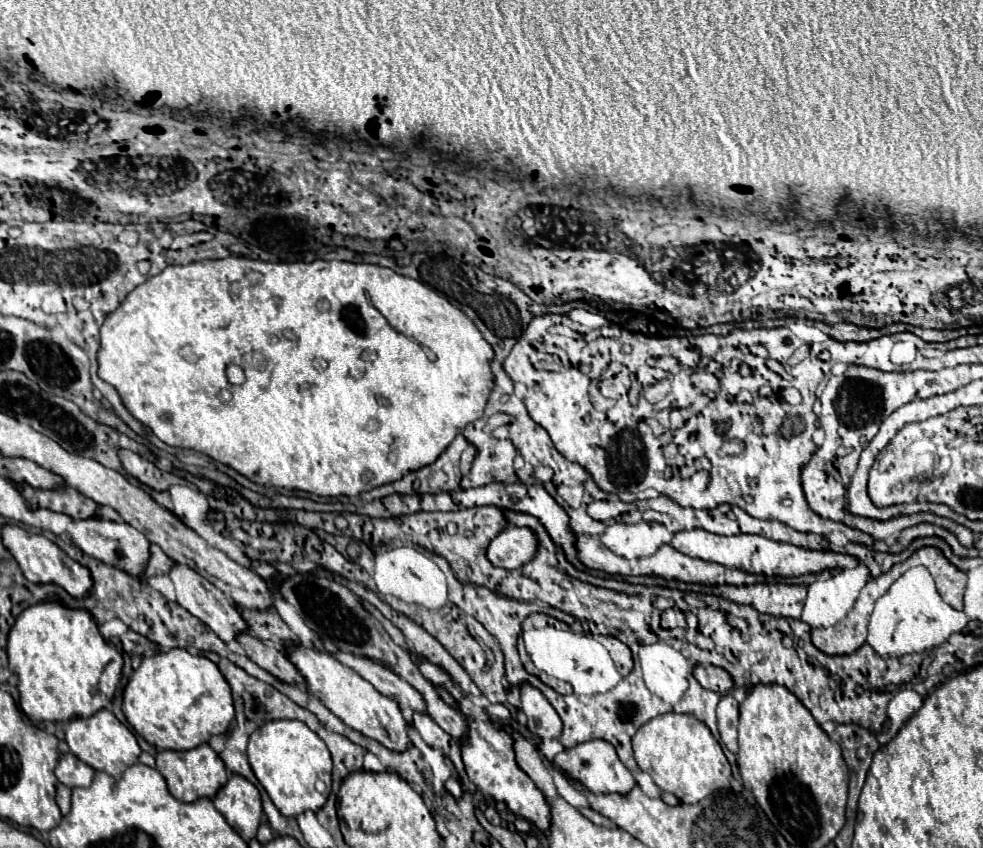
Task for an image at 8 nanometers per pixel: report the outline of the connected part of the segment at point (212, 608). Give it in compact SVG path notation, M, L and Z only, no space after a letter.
M176 563L172 569L170 569L170 579L176 587L176 597L178 597L178 603L188 609L194 617L198 617L202 623L206 623L224 643L228 641L234 641L236 635L240 631L248 631L248 625L246 621L242 619L242 615L238 613L236 605L224 597L224 593L214 587L210 581L206 581L200 573L196 573L194 569L190 569L188 565L180 565Z

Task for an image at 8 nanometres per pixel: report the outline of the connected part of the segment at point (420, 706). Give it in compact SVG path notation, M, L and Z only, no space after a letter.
M338 653L336 659L340 659L346 667L354 669L366 681L370 681L382 695L396 701L400 705L400 709L410 707L414 713L426 713L424 697L408 681L404 681L396 673L388 671L388 667L382 667L380 663L374 663L366 657L354 655L354 653Z

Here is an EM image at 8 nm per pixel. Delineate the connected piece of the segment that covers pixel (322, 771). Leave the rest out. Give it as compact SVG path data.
M274 719L258 727L248 741L248 761L254 775L268 791L274 805L286 817L296 817L308 809L318 811L326 803L326 795L318 793L314 783L322 779L330 785L332 759L326 743L296 719Z

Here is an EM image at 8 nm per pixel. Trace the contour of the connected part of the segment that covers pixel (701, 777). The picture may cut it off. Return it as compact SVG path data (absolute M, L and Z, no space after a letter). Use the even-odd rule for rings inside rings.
M664 713L642 725L632 737L634 759L642 771L650 773L656 785L674 793L682 803L698 803L732 779L730 763L710 729L688 713Z

